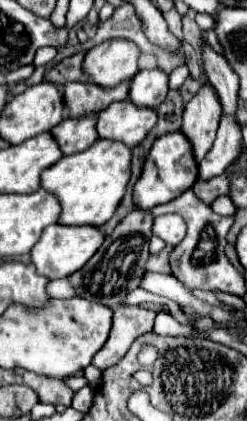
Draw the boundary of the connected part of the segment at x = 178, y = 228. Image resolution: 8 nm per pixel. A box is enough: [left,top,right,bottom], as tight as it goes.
[152,214,186,246]

